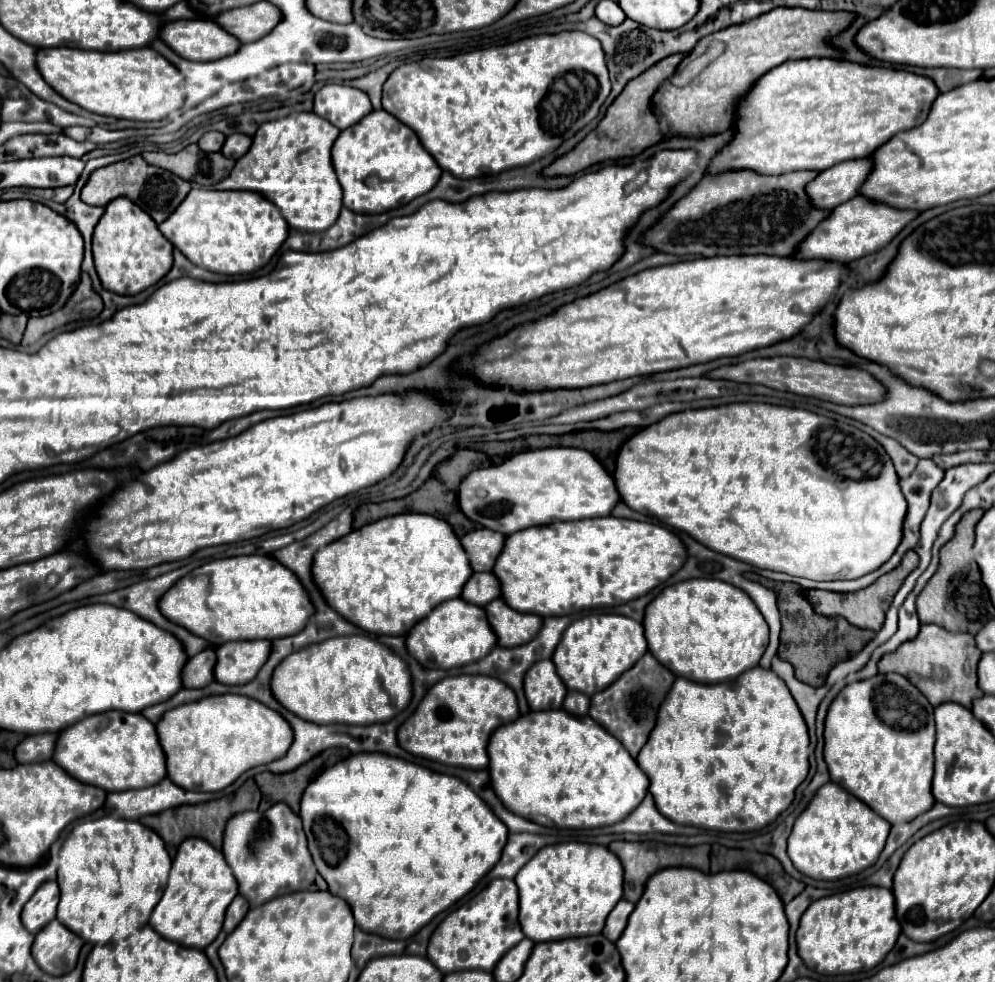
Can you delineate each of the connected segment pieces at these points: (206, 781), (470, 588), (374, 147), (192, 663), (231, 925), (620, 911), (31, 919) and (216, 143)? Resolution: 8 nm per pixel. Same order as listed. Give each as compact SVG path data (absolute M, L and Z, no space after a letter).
M223 694L223 696L207 696L197 702L181 704L173 710L167 710L161 720L155 724L159 730L159 744L167 754L167 776L177 786L185 790L203 790L203 792L219 792L231 786L243 772L261 766L263 762L273 762L287 752L291 746L291 726L271 708L263 706L261 702L237 696L237 694Z
M479 572L473 574L461 592L461 598L465 602L471 602L475 606L485 606L487 602L499 598L499 582L495 576L491 576L491 572Z
M373 110L367 118L343 130L333 144L331 156L343 188L343 206L361 214L387 212L411 202L415 196L429 192L443 172L421 146L419 136L385 110Z
M205 648L203 652L189 658L183 666L181 680L185 688L203 688L213 682L213 666L215 666L215 650Z
M235 896L233 902L229 904L227 912L225 912L225 924L223 924L223 930L229 934L235 930L235 926L245 918L249 910L249 902L243 898L243 896Z
M619 900L619 904L611 910L611 914L609 914L609 918L607 918L607 924L605 924L605 928L603 928L603 936L605 936L607 940L611 940L611 942L617 942L617 940L619 940L619 936L623 934L625 926L627 926L627 920L629 920L633 908L635 908L633 902Z
M43 882L37 888L37 892L29 898L29 902L23 906L23 912L21 912L23 926L31 934L37 934L43 926L47 926L47 922L55 918L57 902L59 902L57 882Z
M205 132L197 144L203 152L219 152L223 142L225 142L225 136L221 132Z

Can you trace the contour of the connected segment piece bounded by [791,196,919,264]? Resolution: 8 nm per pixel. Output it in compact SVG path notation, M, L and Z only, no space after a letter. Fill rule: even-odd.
M851 198L845 204L835 206L827 218L811 230L811 234L803 240L803 246L799 246L799 254L793 254L791 258L799 260L829 260L829 262L853 262L861 256L867 256L871 252L877 252L883 248L891 238L901 232L901 228L911 222L919 212L913 210L895 210L891 206L883 206L877 202L871 202L867 198Z

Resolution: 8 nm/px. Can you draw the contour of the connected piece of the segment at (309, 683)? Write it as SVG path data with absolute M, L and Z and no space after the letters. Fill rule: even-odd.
M337 636L287 656L271 676L275 700L313 724L377 724L397 716L411 702L407 664L371 636Z

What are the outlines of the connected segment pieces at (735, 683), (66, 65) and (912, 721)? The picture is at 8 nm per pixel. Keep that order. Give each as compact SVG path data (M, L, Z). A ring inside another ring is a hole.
M757 666L723 684L697 684L679 676L659 708L655 730L637 764L649 778L659 812L671 822L715 832L757 832L791 806L795 788L809 772L807 758L809 734L791 692L775 672Z
M39 48L35 64L43 80L63 98L81 108L127 120L165 120L185 98L183 76L171 62L151 48L121 52L87 52L79 48Z
M877 674L875 678L847 684L831 702L825 716L825 762L831 780L843 786L847 792L863 800L889 824L911 822L917 814L935 804L931 794L933 780L933 744L935 744L935 722L933 706L929 700L903 676L899 674Z

